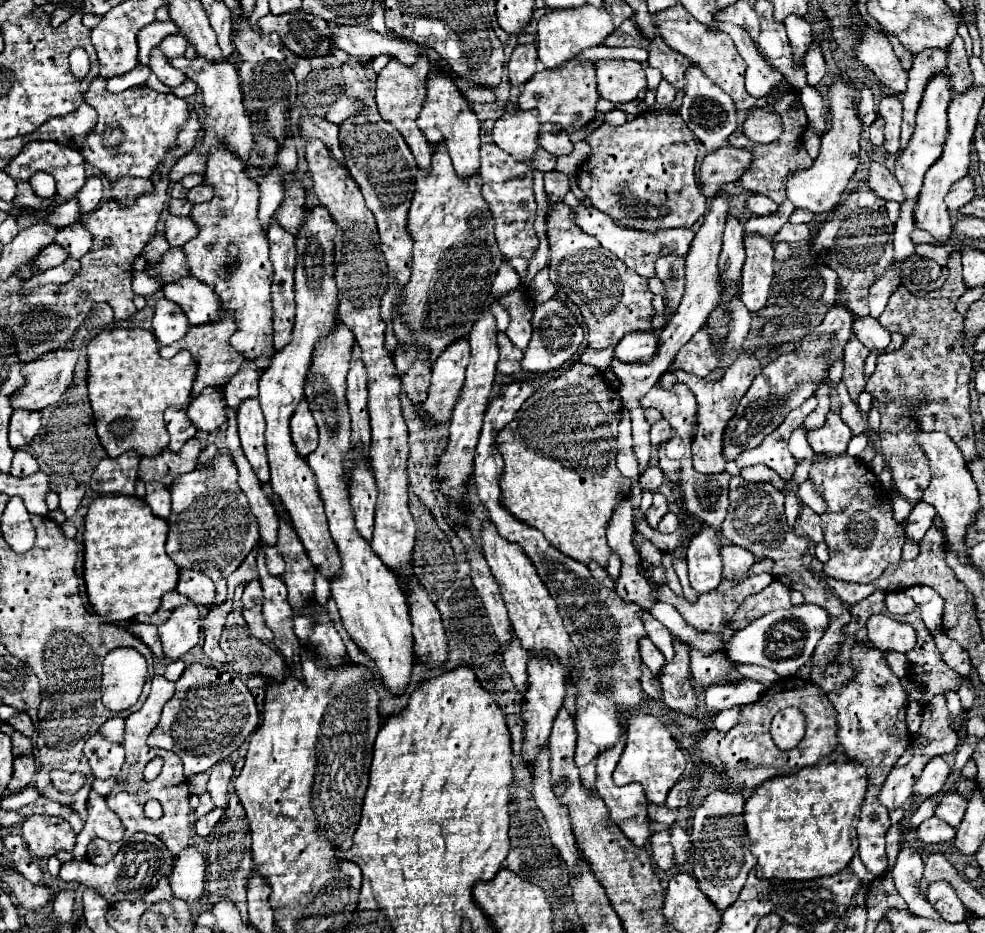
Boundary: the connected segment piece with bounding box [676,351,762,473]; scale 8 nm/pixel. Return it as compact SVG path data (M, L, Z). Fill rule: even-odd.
M742 351L734 363L724 371L722 377L718 379L696 379L696 375L688 375L686 371L676 371L676 381L686 383L692 393L696 395L698 403L700 403L700 411L698 411L698 429L694 435L694 443L692 443L692 461L694 461L694 469L698 473L722 473L726 459L722 457L722 433L726 423L730 421L730 417L734 415L734 409L738 405L740 395L746 393L746 389L750 387L752 379L762 371L760 361L748 353Z

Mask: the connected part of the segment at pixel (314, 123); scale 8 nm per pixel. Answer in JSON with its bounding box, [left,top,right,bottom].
[300,117,344,163]

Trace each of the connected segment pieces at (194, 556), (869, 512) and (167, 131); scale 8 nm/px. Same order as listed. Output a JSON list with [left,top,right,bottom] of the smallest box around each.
[[166,457,258,603],[810,455,906,583],[82,77,190,183]]

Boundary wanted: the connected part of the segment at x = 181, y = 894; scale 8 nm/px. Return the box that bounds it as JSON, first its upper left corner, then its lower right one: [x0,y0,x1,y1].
[170,847,204,903]

